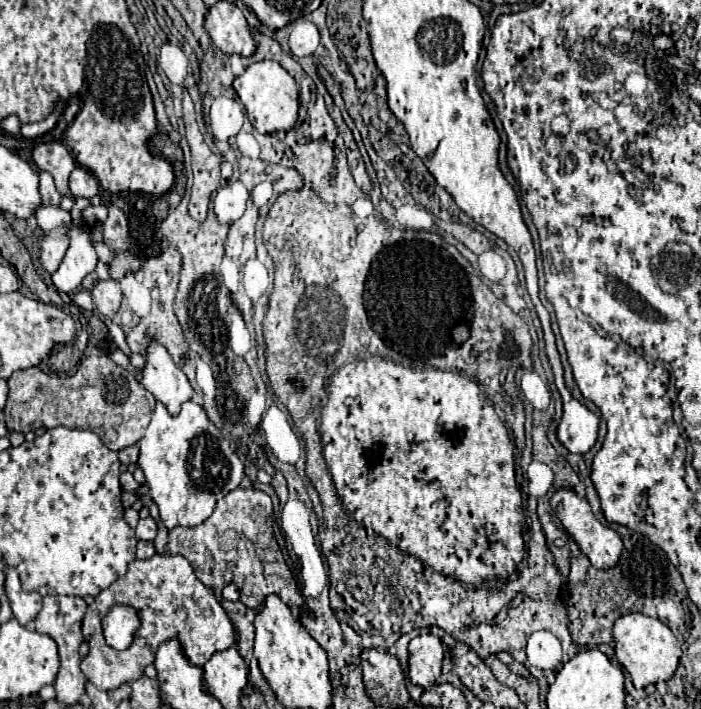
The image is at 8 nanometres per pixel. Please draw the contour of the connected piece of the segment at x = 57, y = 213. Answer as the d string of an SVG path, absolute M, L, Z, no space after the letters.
M41 206L41 208L37 208L35 218L37 218L37 224L45 232L53 232L57 228L63 228L63 226L71 224L69 212L65 212L63 208L55 208L55 206Z

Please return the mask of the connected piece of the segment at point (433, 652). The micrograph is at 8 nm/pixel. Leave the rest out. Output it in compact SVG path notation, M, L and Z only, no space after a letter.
M419 634L409 642L409 680L411 684L429 688L441 674L443 644L433 634Z

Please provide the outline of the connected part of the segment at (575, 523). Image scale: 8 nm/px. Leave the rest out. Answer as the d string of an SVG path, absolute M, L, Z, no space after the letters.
M557 490L551 496L551 508L557 514L557 518L561 520L563 528L569 532L569 536L577 542L577 546L581 548L581 552L591 560L591 564L595 568L609 570L609 568L613 568L617 564L617 560L621 556L621 550L623 550L623 542L621 542L621 538L619 538L619 534L615 530L611 530L609 526L603 526L593 516L591 506L589 506L589 502L585 498L577 496L571 490Z

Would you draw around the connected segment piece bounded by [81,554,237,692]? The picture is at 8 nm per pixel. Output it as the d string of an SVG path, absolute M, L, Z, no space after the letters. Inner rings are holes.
M155 554L149 560L131 562L123 578L119 578L99 596L95 596L83 618L83 636L89 644L89 654L81 662L81 670L89 682L105 692L115 690L121 684L131 684L133 680L139 680L145 666L153 664L157 648L171 638L179 638L179 644L183 644L183 654L195 666L203 666L215 652L227 650L237 644L237 630L223 606L197 580L191 564L183 556L169 554ZM115 604L131 604L139 612L141 626L139 632L135 632L131 648L127 650L111 648L103 636L101 620Z

